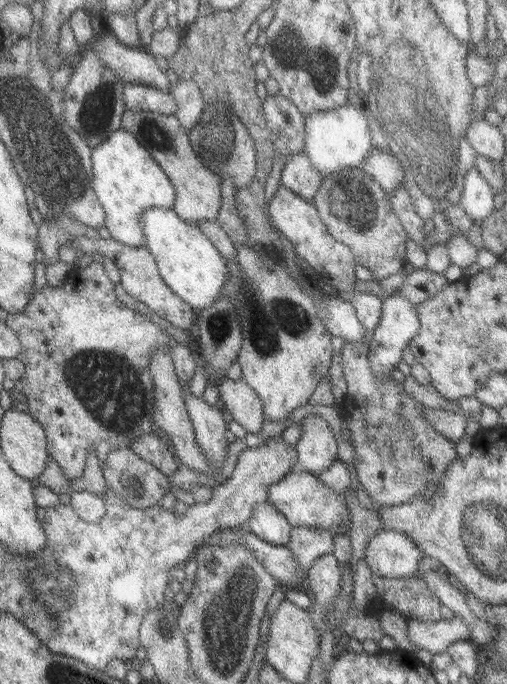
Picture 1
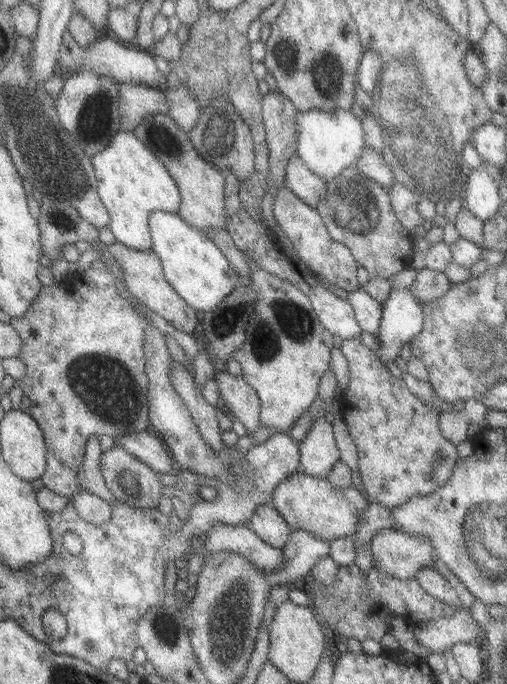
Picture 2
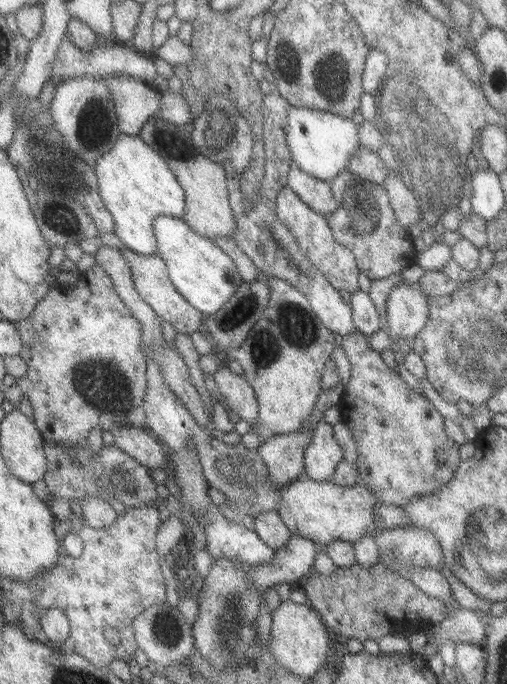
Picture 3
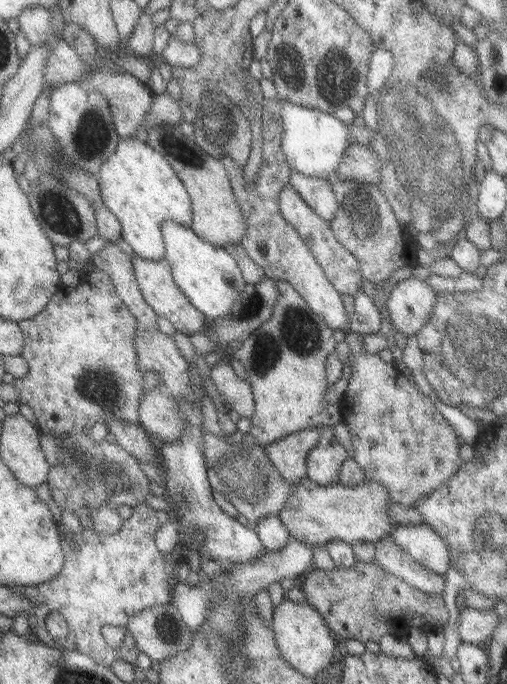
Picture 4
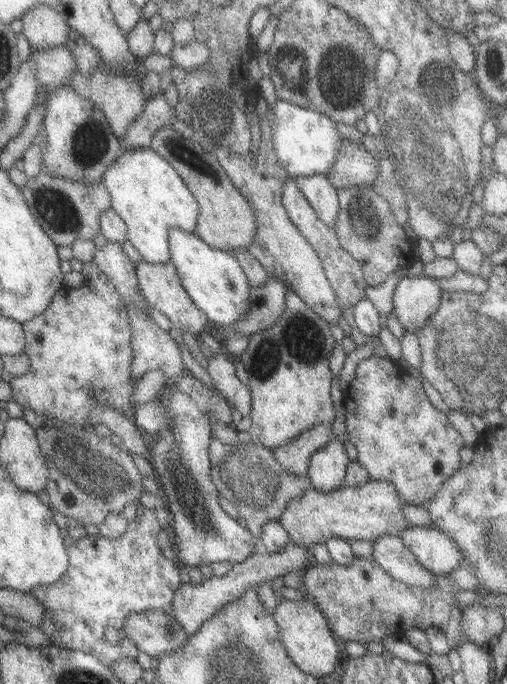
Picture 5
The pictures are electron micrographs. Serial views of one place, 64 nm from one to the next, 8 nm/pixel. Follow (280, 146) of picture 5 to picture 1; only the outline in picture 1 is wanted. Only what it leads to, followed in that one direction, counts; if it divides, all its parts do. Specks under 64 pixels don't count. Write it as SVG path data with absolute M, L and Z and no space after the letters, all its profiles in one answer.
M337 106L327 112L313 112L303 118L303 156L313 164L313 168L321 176L333 176L345 168L359 168L365 160L367 152L373 148L369 130L367 130L367 114L373 112L365 106Z

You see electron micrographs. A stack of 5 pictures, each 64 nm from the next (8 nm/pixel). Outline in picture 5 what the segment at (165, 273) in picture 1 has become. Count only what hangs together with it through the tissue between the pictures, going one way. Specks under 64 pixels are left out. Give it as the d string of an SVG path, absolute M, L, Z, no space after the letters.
M179 228L169 230L169 256L171 264L177 270L177 278L183 290L189 294L193 304L207 316L209 324L217 326L233 326L249 312L249 282L243 274L235 256L211 248L209 244L201 242L197 234L183 232Z

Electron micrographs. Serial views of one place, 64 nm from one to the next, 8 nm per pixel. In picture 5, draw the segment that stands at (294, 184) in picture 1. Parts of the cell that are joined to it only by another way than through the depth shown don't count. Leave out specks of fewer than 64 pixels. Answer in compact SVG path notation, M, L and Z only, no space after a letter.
M325 174L307 176L307 178L293 178L301 194L307 198L311 208L315 210L315 216L329 228L335 228L335 222L339 218L339 196L337 188L331 186Z

